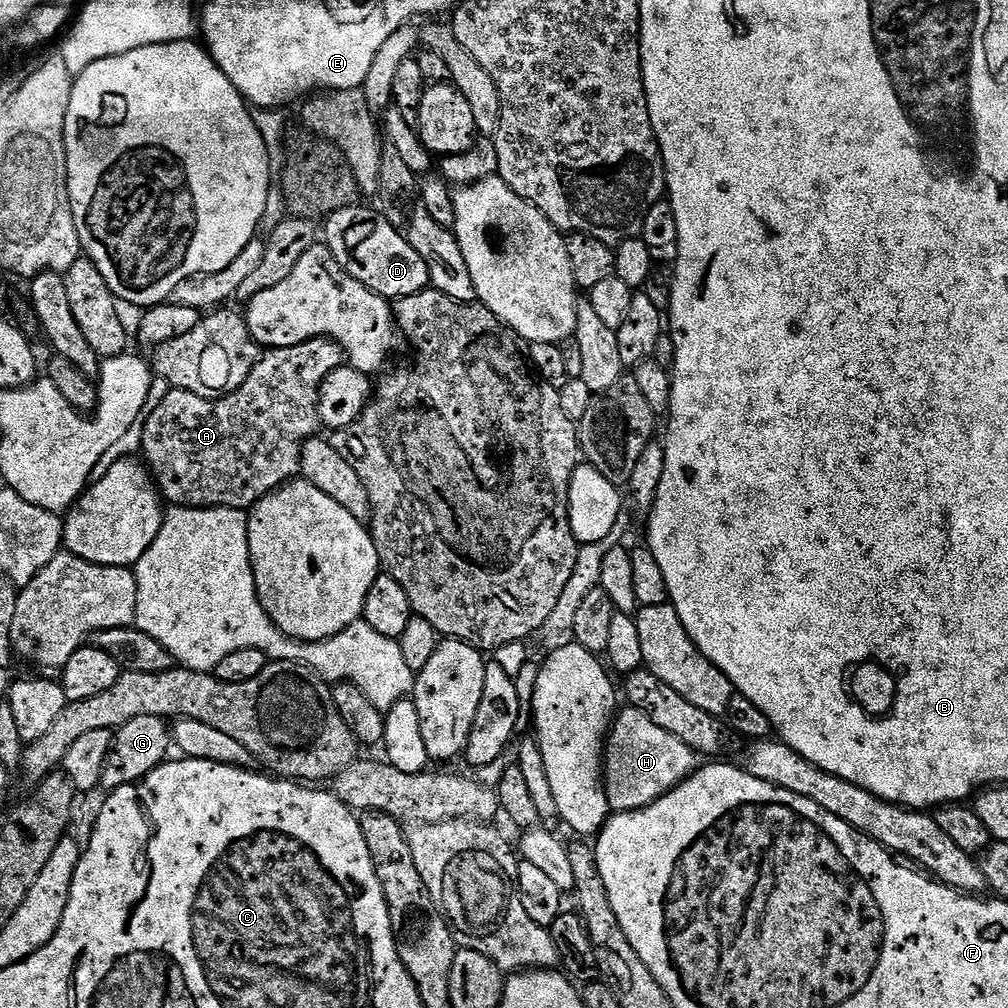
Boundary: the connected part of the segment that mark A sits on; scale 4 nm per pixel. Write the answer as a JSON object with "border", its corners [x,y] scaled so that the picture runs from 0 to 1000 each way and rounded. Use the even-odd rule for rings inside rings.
{"border":[[[305,337],[296,343],[265,346],[248,367],[244,379],[217,397],[205,397],[180,385],[171,385],[156,405],[146,410],[141,431],[141,452],[160,493],[176,504],[246,506],[287,476],[295,475],[300,442],[319,425],[313,406],[317,380],[342,357],[340,345],[330,337]]]}

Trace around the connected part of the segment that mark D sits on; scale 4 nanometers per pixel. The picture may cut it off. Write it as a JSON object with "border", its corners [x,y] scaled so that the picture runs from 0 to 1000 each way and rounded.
{"border":[[[350,204],[333,209],[321,220],[322,245],[331,252],[341,270],[359,280],[368,290],[382,296],[396,296],[415,292],[426,285],[425,264],[419,252],[411,248],[409,241],[398,227],[387,224],[383,216],[373,211],[372,205]]]}

